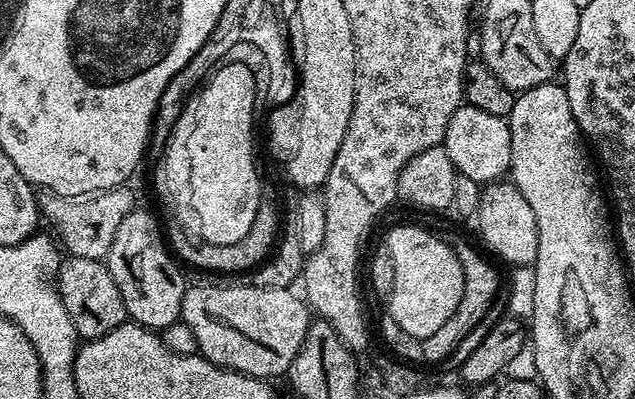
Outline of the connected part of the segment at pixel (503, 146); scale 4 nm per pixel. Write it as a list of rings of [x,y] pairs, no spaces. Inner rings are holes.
[[[464,103],[454,112],[452,119],[448,119],[444,148],[448,151],[448,159],[452,159],[455,170],[468,175],[468,179],[479,183],[503,180],[510,172],[512,159],[510,122],[505,117],[488,115],[488,111],[480,111],[480,107]]]

